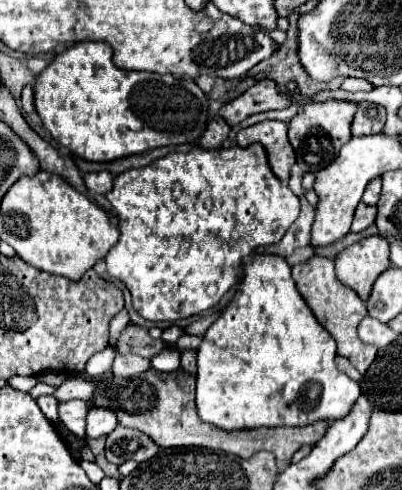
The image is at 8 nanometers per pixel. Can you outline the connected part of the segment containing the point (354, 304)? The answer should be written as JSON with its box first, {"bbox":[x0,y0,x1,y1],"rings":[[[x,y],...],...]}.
{"bbox":[293,255,377,373],"rings":[[[313,255],[305,263],[293,265],[293,281],[295,281],[301,297],[305,299],[305,303],[313,311],[315,319],[337,341],[337,355],[347,357],[359,373],[365,373],[369,369],[369,365],[373,363],[375,355],[377,355],[377,349],[373,345],[367,345],[367,343],[359,341],[359,337],[357,337],[357,325],[367,315],[365,301],[355,291],[351,291],[349,287],[345,287],[345,285],[341,285],[337,281],[337,277],[335,277],[335,265],[327,257]]]}

